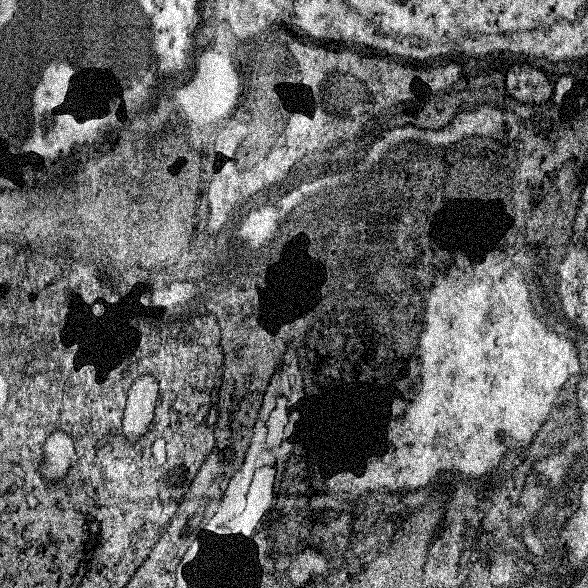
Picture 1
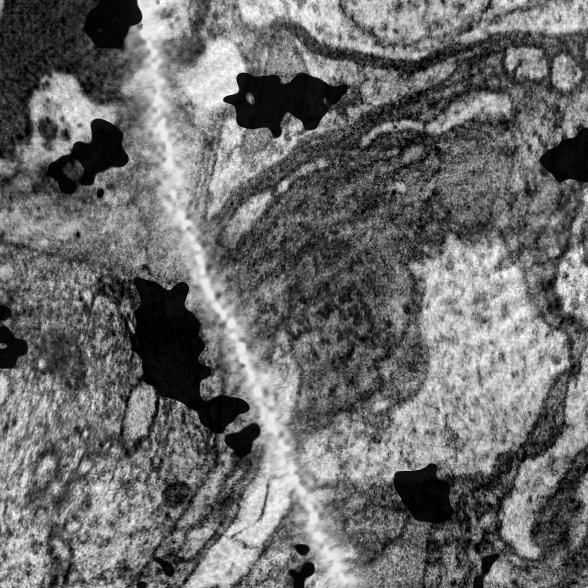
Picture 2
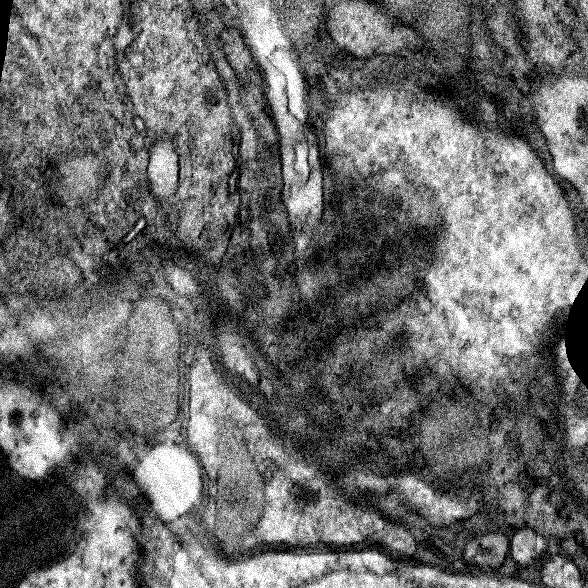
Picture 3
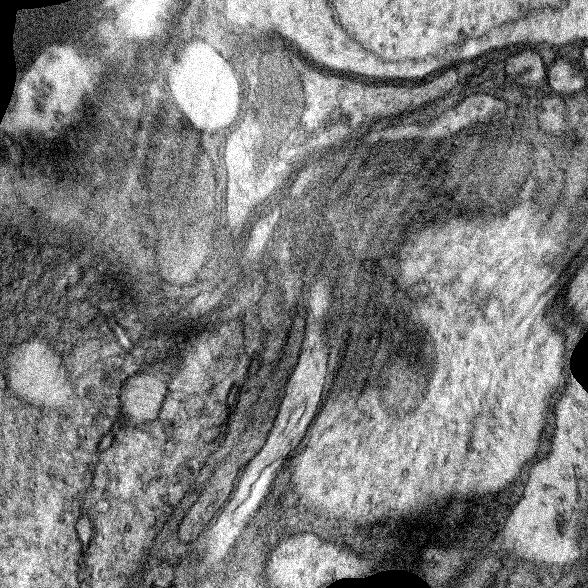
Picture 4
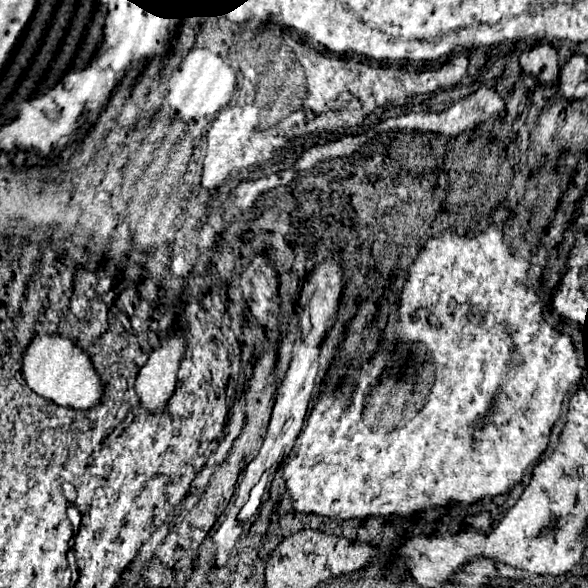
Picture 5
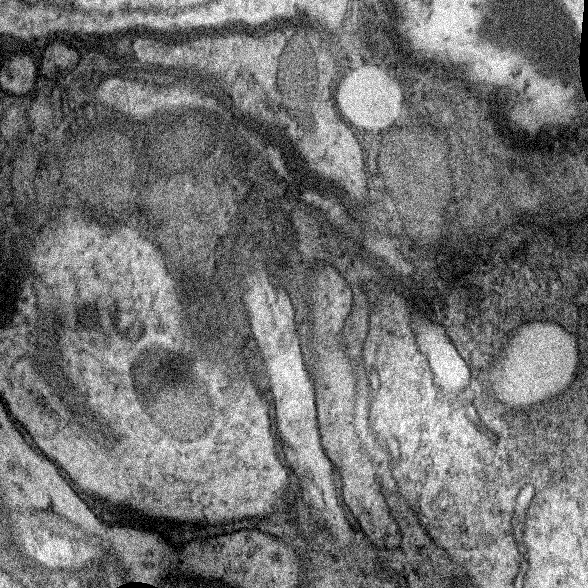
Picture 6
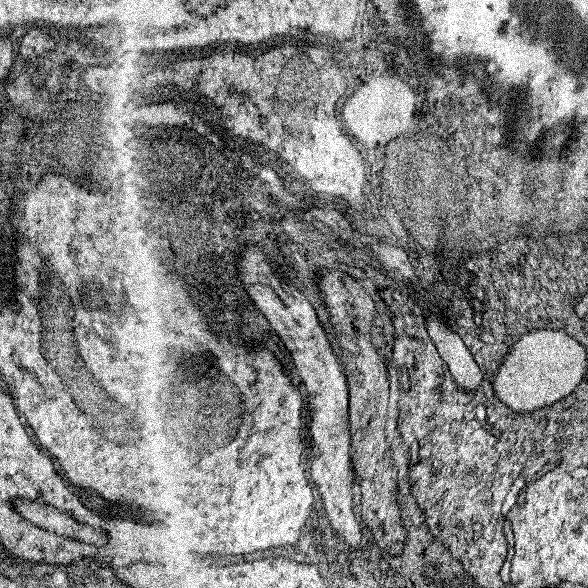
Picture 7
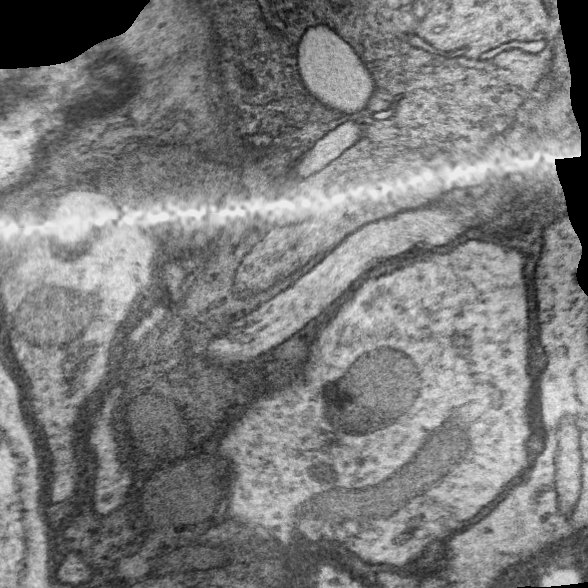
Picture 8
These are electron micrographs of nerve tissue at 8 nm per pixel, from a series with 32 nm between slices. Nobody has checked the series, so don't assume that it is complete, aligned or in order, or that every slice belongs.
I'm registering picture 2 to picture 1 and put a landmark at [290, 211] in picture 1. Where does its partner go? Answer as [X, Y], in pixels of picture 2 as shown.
[286, 196]

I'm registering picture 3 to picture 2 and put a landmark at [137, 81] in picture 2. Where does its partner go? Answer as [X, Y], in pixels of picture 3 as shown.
[89, 477]

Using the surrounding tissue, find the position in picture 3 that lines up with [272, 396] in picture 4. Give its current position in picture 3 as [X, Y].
[271, 183]

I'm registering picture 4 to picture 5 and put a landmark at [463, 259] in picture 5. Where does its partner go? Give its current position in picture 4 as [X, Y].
[479, 236]

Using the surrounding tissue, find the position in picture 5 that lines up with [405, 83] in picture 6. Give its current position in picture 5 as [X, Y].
[165, 72]

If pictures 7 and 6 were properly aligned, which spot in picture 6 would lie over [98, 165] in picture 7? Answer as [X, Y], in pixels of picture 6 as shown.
[110, 191]

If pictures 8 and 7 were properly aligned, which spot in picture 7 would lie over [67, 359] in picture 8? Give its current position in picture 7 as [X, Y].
[264, 97]

